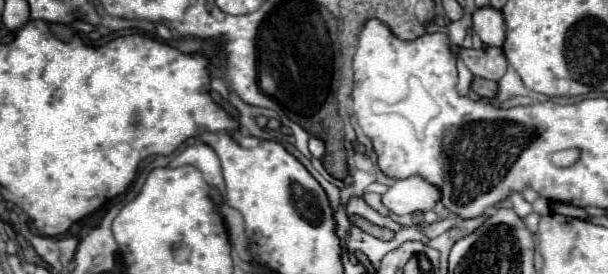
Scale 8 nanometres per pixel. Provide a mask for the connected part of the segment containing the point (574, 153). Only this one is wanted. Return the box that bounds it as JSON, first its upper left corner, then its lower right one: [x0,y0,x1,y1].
[550,148,580,168]

